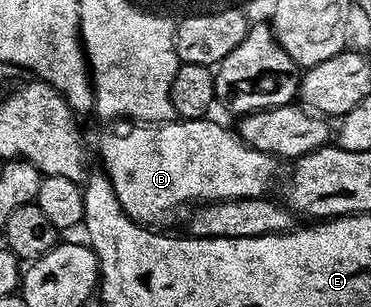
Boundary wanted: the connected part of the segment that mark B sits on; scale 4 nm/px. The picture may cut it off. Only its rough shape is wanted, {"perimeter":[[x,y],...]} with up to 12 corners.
{"perimeter":[[212,118],[101,143],[142,225],[176,207],[259,199],[274,156]]}

